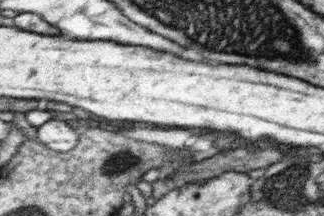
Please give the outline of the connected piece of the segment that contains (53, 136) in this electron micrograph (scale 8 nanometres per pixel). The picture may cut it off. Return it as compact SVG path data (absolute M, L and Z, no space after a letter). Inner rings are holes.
M56 118L38 128L38 140L56 152L72 152L80 144L80 138L82 132Z

